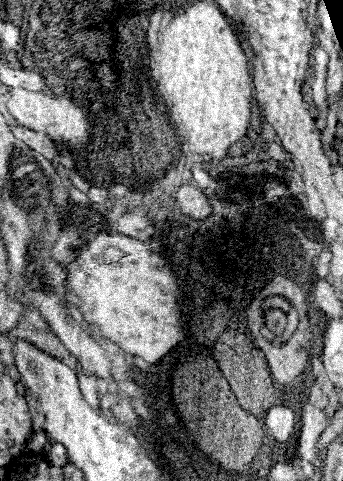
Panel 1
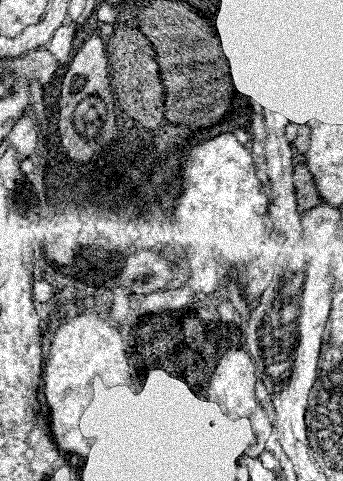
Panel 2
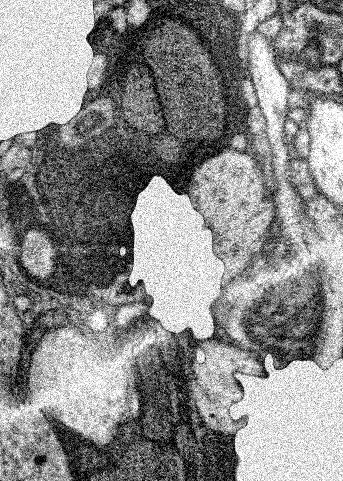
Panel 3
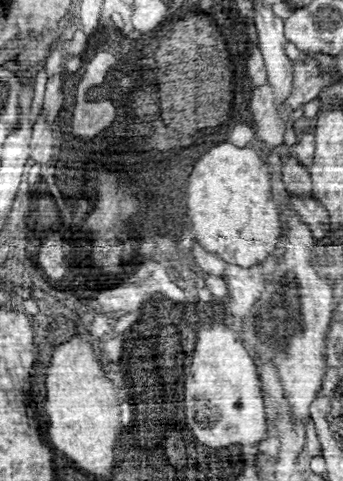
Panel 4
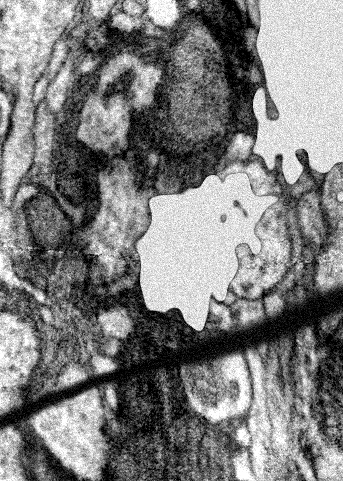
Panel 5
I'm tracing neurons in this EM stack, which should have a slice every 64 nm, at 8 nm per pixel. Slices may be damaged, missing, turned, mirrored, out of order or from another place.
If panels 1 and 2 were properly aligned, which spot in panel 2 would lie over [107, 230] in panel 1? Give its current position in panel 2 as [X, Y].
[232, 271]

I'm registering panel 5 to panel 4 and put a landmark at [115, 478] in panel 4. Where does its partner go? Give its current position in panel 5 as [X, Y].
[104, 470]

